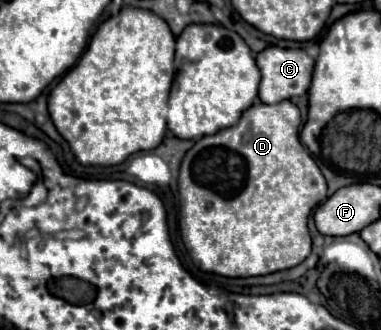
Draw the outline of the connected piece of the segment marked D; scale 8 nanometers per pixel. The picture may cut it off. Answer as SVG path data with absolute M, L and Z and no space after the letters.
M281 101L275 105L251 105L237 125L201 137L181 161L181 239L191 261L207 273L223 277L267 275L299 265L311 253L307 229L309 213L327 197L327 183L317 163L299 141L301 115L297 105Z

